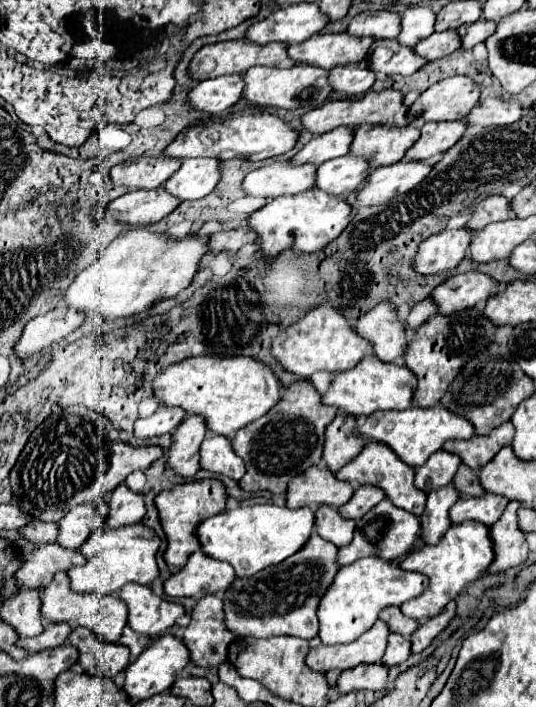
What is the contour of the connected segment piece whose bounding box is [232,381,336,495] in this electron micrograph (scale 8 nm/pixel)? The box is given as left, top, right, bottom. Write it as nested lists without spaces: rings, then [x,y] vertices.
[[[296,381],[282,391],[282,399],[258,421],[242,427],[232,437],[232,449],[246,461],[246,475],[240,479],[244,491],[270,491],[272,495],[284,493],[292,477],[312,465],[320,465],[324,431],[334,419],[336,409],[320,403],[320,393],[310,381]]]

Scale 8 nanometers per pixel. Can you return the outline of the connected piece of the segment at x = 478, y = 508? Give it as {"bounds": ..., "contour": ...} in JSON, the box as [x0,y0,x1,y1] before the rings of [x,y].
{"bounds":[448,493,506,527],"contour":[[[486,493],[482,497],[460,497],[452,505],[448,517],[454,525],[462,521],[478,521],[492,527],[502,517],[506,505],[506,497],[498,497],[492,493]]]}

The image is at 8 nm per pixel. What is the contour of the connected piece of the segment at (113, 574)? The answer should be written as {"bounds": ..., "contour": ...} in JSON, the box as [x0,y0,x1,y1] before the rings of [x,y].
{"bounds":[68,525,160,595],"contour":[[[130,525],[122,529],[100,527],[82,543],[80,553],[86,557],[86,563],[68,571],[70,587],[74,593],[114,595],[126,583],[150,585],[158,577],[156,567],[158,547],[160,547],[158,535],[146,525]]]}

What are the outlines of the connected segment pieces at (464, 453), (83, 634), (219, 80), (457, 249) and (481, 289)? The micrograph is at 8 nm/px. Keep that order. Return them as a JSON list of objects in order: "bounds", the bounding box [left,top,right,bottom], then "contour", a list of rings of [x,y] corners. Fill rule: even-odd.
[{"bounds":[442,421,512,469],"contour":[[[506,421],[500,427],[492,429],[488,435],[482,437],[474,435],[472,439],[466,441],[446,441],[442,449],[458,455],[460,461],[470,469],[480,469],[482,465],[492,461],[502,447],[510,445],[510,437],[512,437],[512,425]]]},{"bounds":[68,629,130,677],"contour":[[[74,629],[68,635],[68,643],[80,653],[78,663],[92,677],[116,677],[126,669],[130,651],[118,643],[104,643],[90,633],[90,629]]]},{"bounds":[190,73,244,115],"contour":[[[234,73],[234,75],[222,75],[214,79],[200,81],[192,91],[190,91],[190,105],[198,111],[216,115],[222,113],[224,109],[232,107],[238,103],[242,97],[244,89],[244,75]]]},{"bounds":[412,229,474,275],"contour":[[[456,229],[442,231],[424,239],[412,259],[414,271],[420,275],[438,275],[452,271],[466,257],[472,235],[474,233],[468,229]]]},{"bounds":[430,273,498,315],"contour":[[[464,273],[448,277],[440,283],[430,299],[438,309],[438,315],[454,315],[466,309],[472,309],[476,303],[486,301],[498,291],[498,283],[484,273]]]}]

